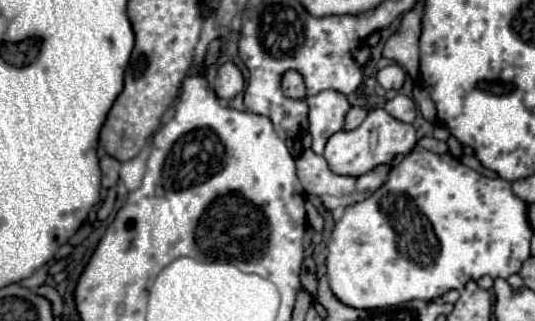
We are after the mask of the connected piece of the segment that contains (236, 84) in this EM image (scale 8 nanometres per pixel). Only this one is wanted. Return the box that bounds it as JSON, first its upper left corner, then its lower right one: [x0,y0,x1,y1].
[214,61,244,101]

